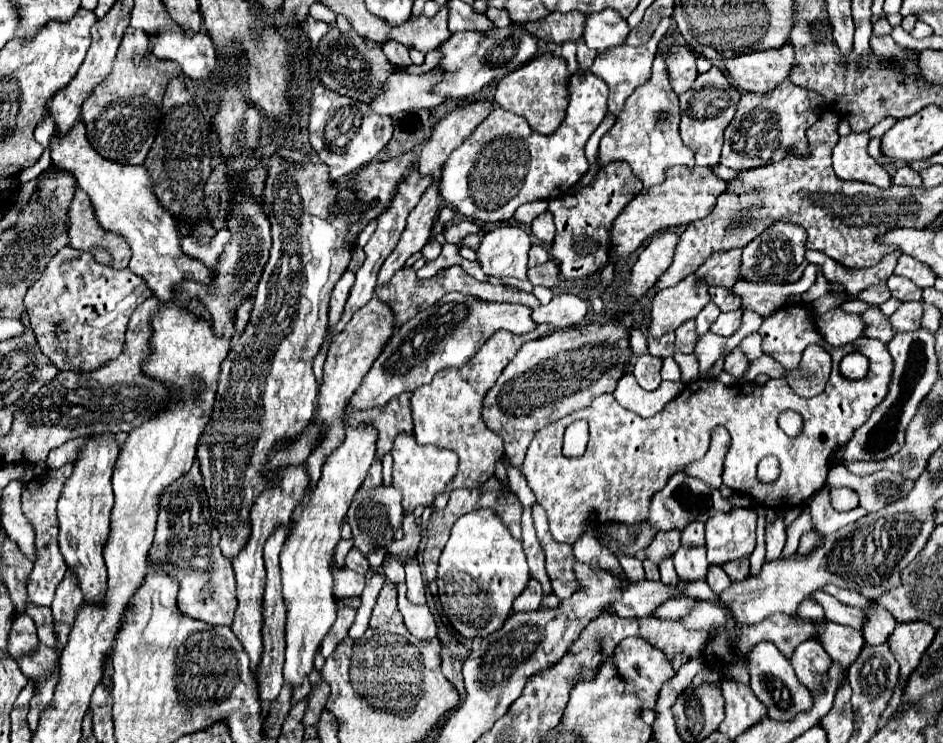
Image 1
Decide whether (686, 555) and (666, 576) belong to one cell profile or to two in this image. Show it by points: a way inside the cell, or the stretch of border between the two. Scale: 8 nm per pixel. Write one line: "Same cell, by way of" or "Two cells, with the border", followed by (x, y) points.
Two cells, with the border (672, 555), (674, 567), (676, 573), (678, 574), (678, 579)

